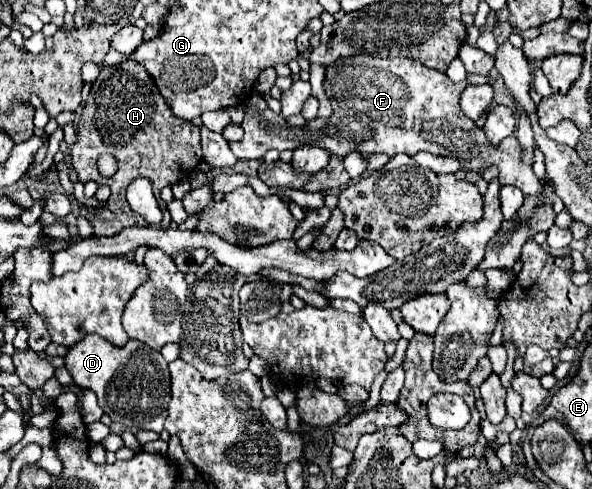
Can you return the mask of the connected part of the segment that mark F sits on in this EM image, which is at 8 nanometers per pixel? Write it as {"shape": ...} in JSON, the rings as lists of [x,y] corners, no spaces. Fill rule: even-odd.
{"shape":[[[367,54],[343,58],[327,66],[325,90],[333,106],[329,118],[315,118],[295,128],[269,108],[263,114],[251,110],[245,114],[245,138],[229,146],[239,160],[261,160],[271,148],[283,152],[295,150],[301,144],[325,148],[339,158],[345,158],[349,152],[359,152],[361,156],[379,152],[387,156],[413,156],[417,152],[429,152],[433,156],[455,158],[469,172],[495,164],[499,166],[502,185],[517,186],[523,194],[541,194],[543,186],[539,186],[533,168],[523,162],[523,150],[517,138],[509,136],[493,150],[485,132],[461,112],[459,96],[465,86],[465,82],[455,84],[445,72],[429,70],[411,58],[379,58]]]}

